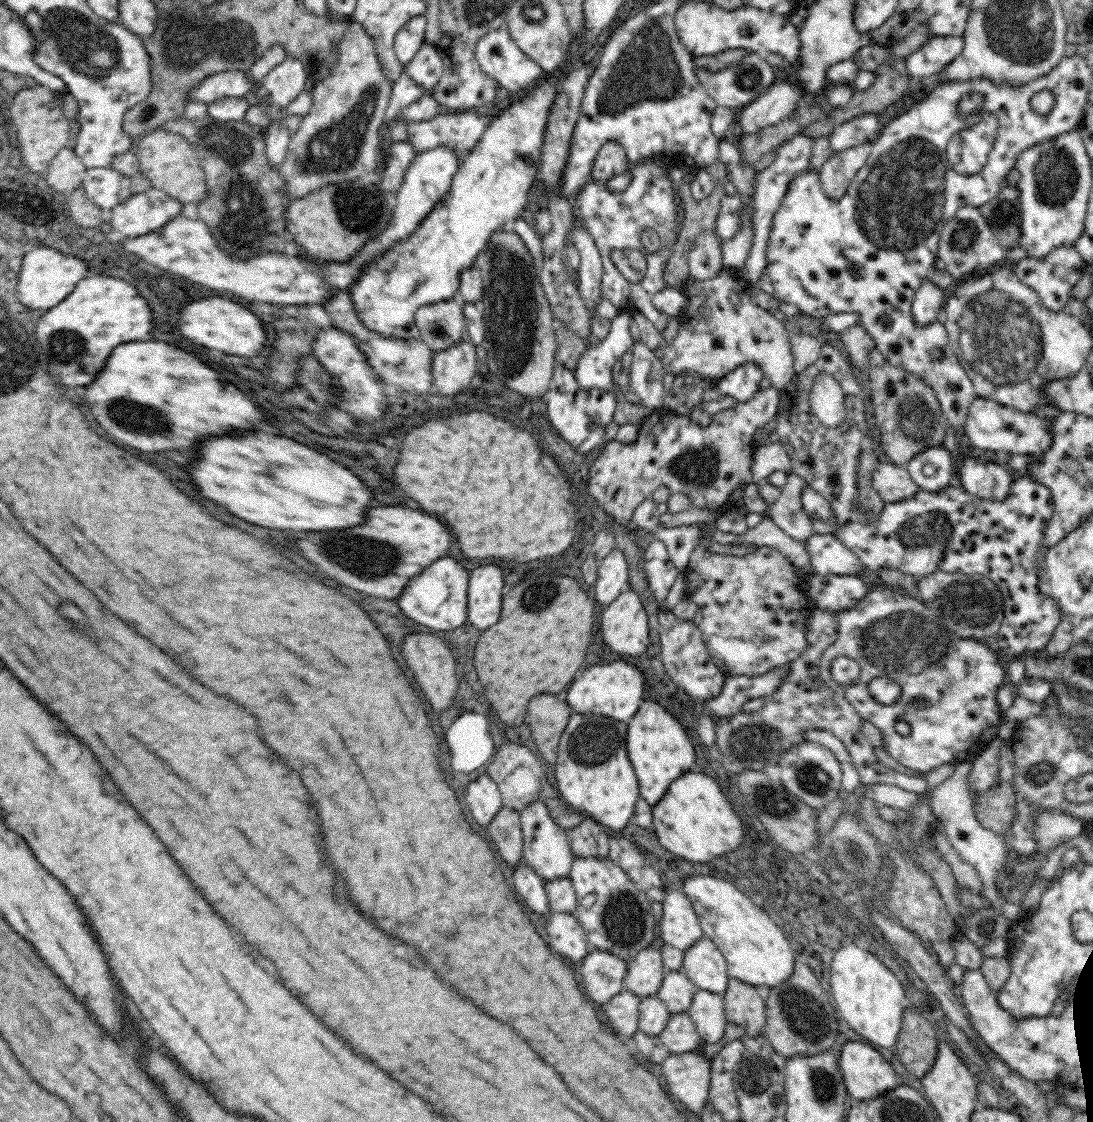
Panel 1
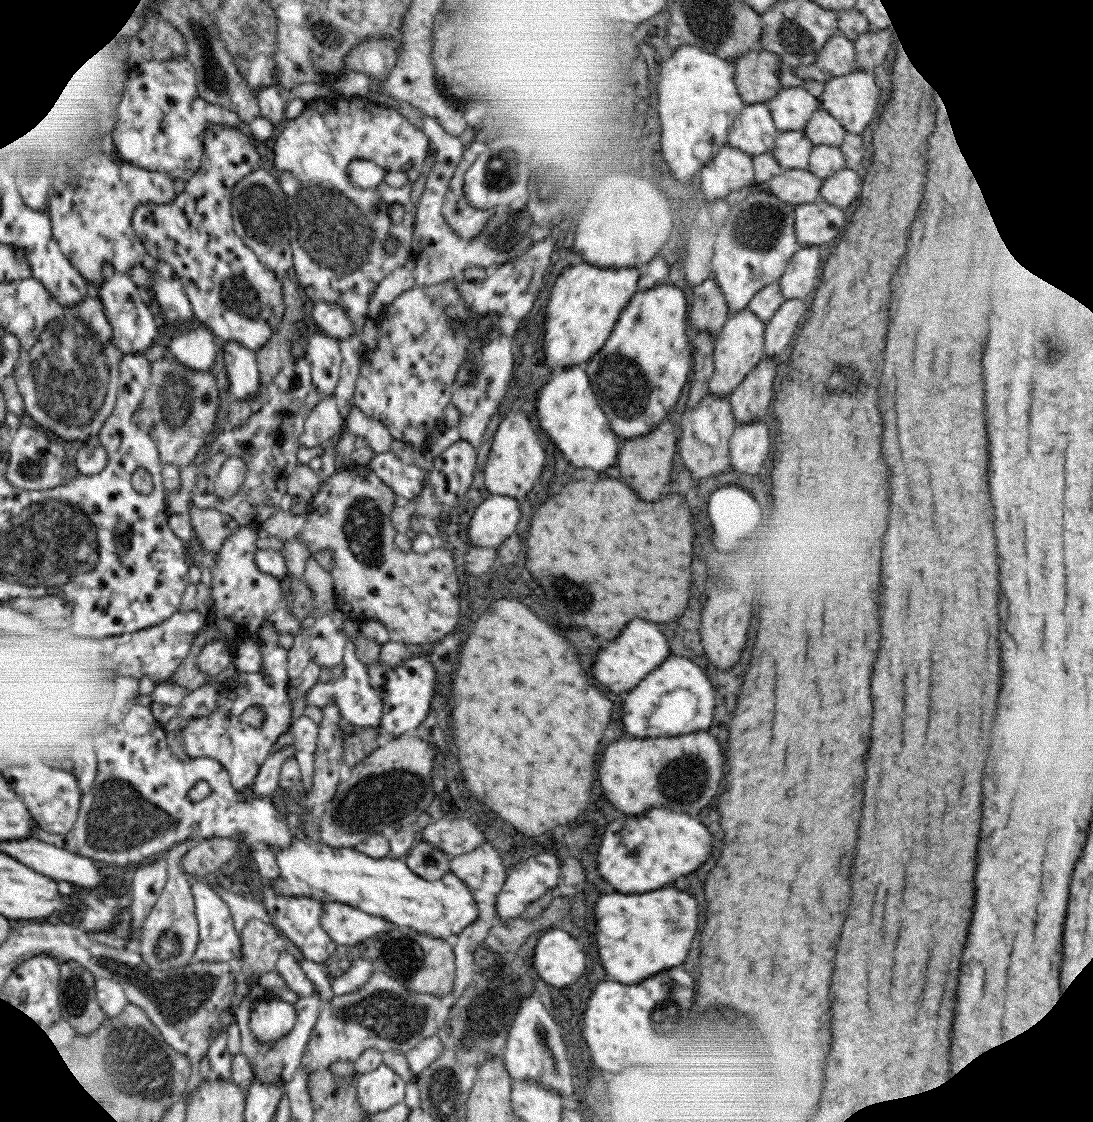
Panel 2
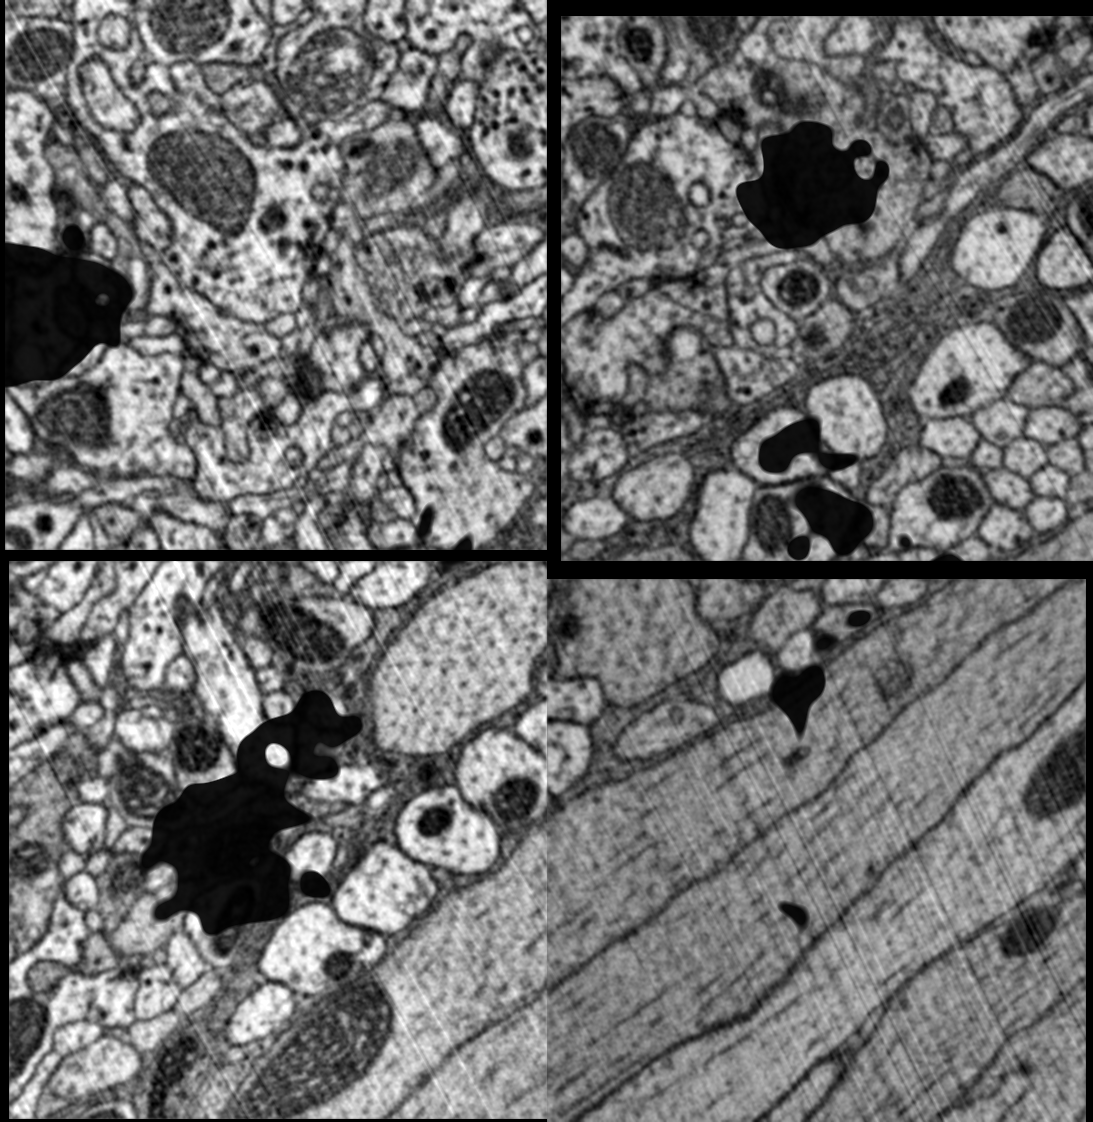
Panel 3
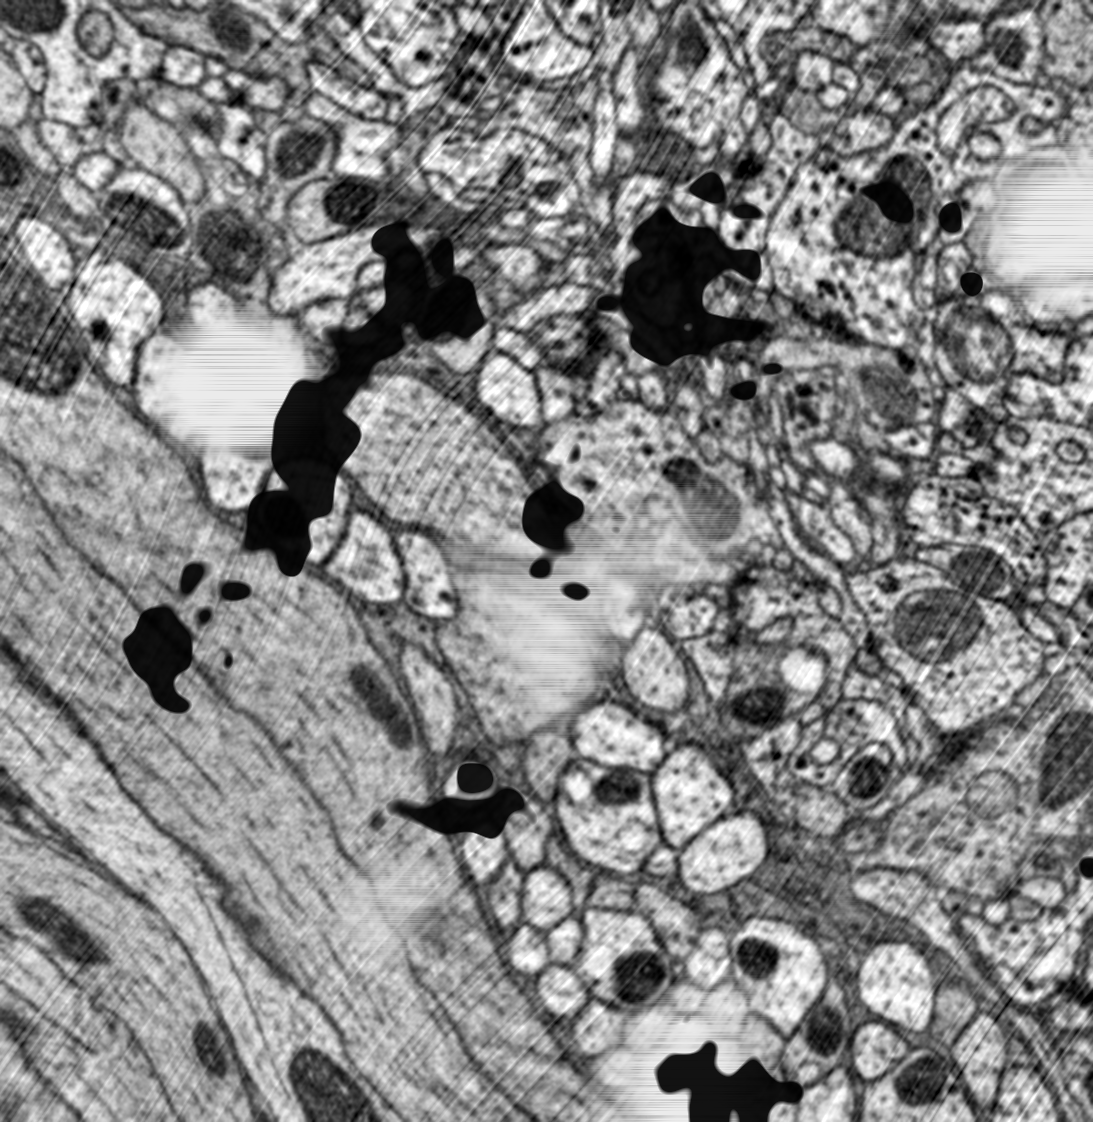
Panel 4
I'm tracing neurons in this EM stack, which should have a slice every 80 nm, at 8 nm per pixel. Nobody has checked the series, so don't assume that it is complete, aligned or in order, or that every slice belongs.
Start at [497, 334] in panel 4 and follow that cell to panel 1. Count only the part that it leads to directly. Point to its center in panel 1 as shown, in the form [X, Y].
[596, 368]

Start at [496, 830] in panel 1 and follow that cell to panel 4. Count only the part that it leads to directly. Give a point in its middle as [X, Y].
[506, 891]

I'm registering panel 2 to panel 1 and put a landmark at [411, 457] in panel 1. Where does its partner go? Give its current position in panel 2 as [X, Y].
[548, 823]

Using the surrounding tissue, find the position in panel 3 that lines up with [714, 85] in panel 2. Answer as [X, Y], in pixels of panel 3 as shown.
[985, 372]

